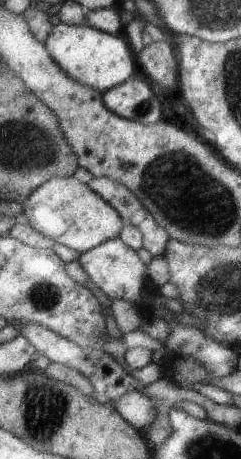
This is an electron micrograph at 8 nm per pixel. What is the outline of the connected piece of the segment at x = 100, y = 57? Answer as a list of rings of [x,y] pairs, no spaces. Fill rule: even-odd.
[[[60,22],[53,27],[46,43],[56,63],[72,78],[96,90],[108,91],[127,82],[136,73],[131,45],[123,33],[112,35],[88,24],[71,26]]]

